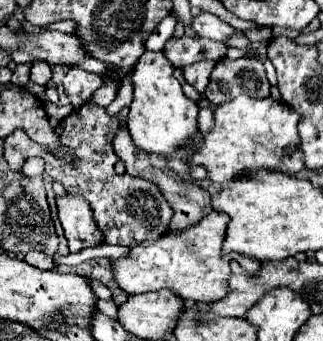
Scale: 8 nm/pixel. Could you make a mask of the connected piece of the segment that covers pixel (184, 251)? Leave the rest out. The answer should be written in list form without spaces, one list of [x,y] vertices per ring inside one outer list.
[[[211,212],[197,226],[191,226],[183,232],[167,232],[159,240],[145,240],[137,244],[131,254],[123,260],[113,262],[115,280],[127,294],[159,292],[163,288],[171,290],[175,296],[189,302],[211,302],[227,296],[227,280],[231,278],[231,260],[237,260],[239,266],[249,274],[259,274],[259,260],[247,260],[237,252],[223,254],[223,236],[227,232],[227,214]]]

